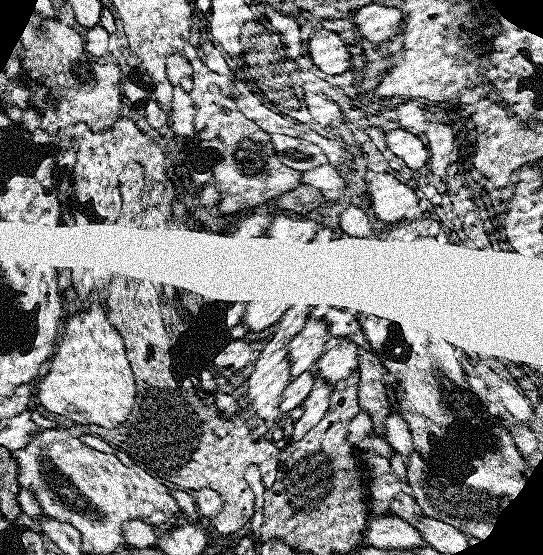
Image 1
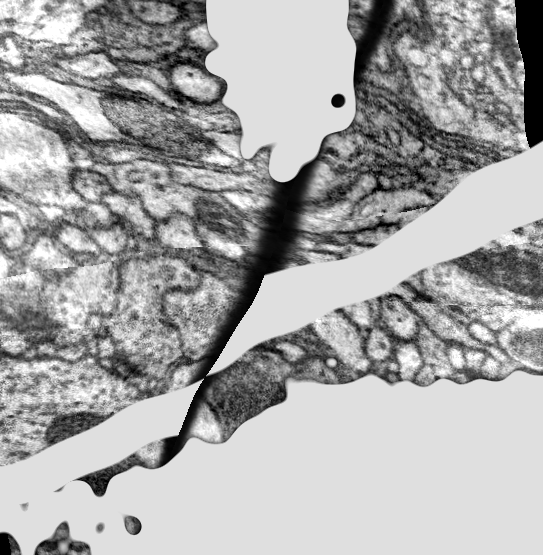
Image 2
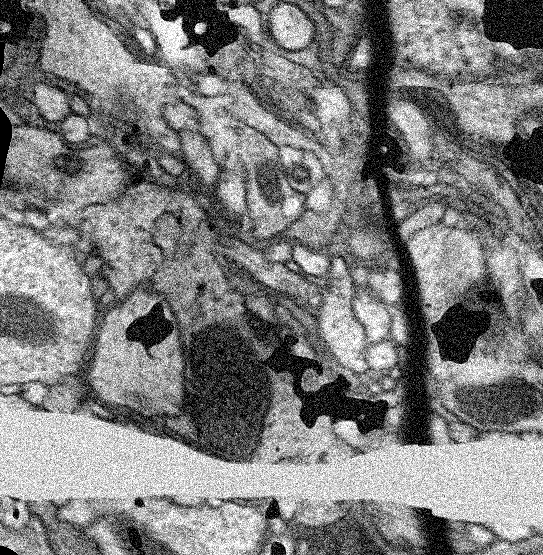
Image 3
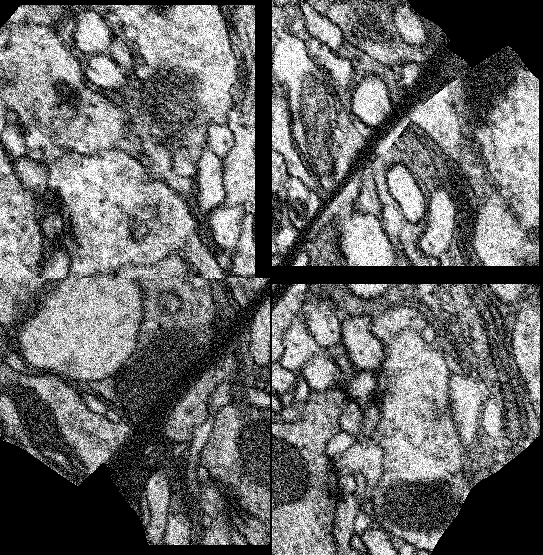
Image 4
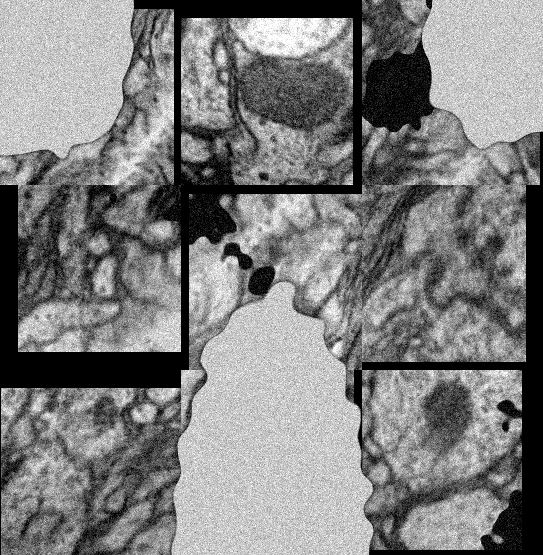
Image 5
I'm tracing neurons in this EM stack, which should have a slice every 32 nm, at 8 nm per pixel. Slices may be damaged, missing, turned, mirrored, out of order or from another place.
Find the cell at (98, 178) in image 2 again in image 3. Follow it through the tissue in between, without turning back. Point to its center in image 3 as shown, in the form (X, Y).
(182, 117)

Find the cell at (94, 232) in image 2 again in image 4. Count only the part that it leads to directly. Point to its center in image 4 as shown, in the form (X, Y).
(183, 166)

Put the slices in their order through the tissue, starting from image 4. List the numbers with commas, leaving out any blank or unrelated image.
4, 5, 3, 1, 2

